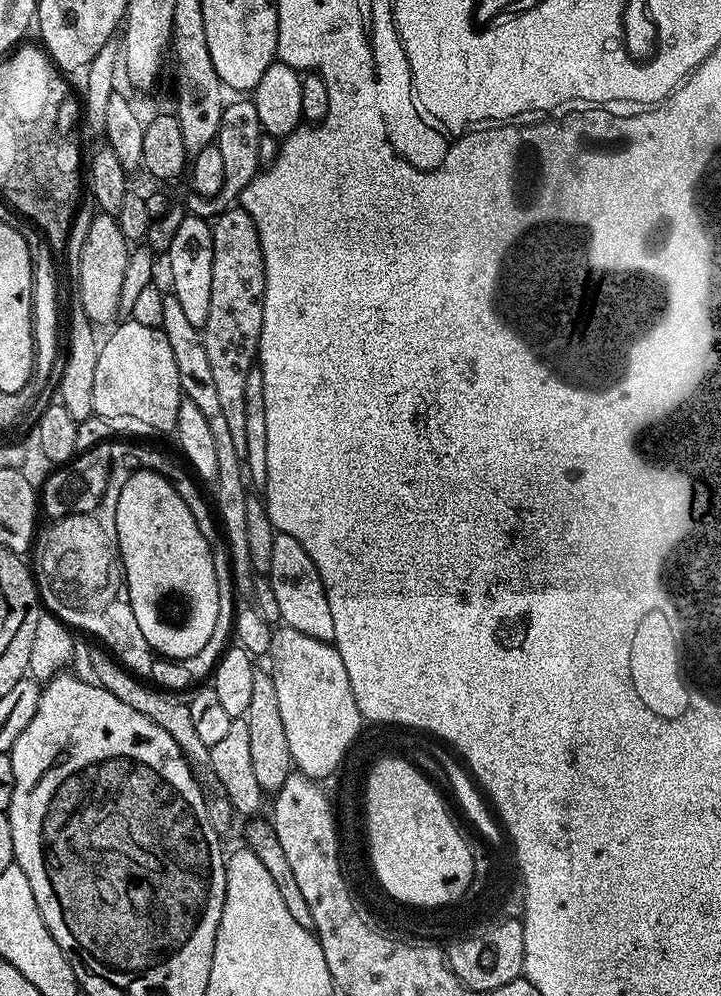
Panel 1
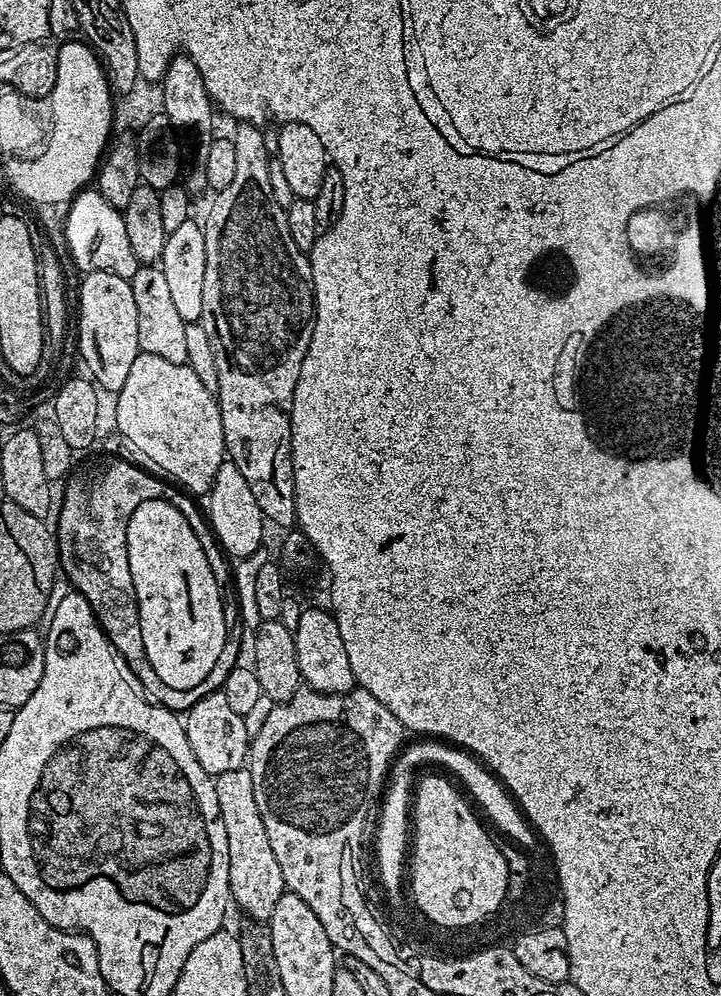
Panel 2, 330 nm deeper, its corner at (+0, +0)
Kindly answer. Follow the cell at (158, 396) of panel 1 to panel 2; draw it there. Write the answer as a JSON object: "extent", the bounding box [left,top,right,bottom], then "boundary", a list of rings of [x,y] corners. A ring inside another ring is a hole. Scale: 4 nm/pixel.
{"extent":[117,352,226,494],"boundary":[[[141,352],[138,358],[134,358],[134,366],[130,366],[130,375],[126,377],[126,386],[117,392],[117,431],[139,445],[150,465],[160,467],[159,471],[165,477],[171,478],[181,489],[192,494],[209,492],[214,474],[218,474],[218,466],[222,466],[226,459],[222,414],[214,393],[202,386],[198,374],[194,374],[187,364],[166,362],[166,358],[158,358],[158,354]]]}

